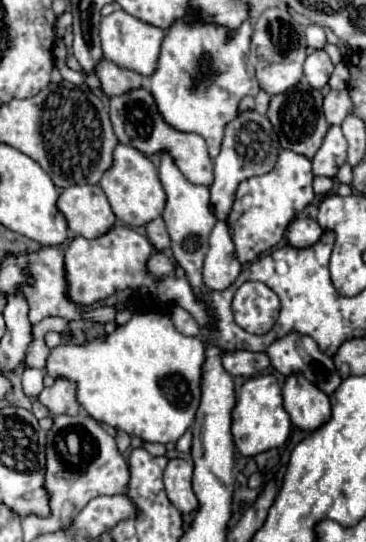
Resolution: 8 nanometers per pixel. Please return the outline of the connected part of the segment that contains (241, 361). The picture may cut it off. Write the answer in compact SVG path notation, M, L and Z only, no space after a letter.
M236 350L236 352L224 353L222 364L233 377L251 377L266 370L270 366L270 358L266 352Z

